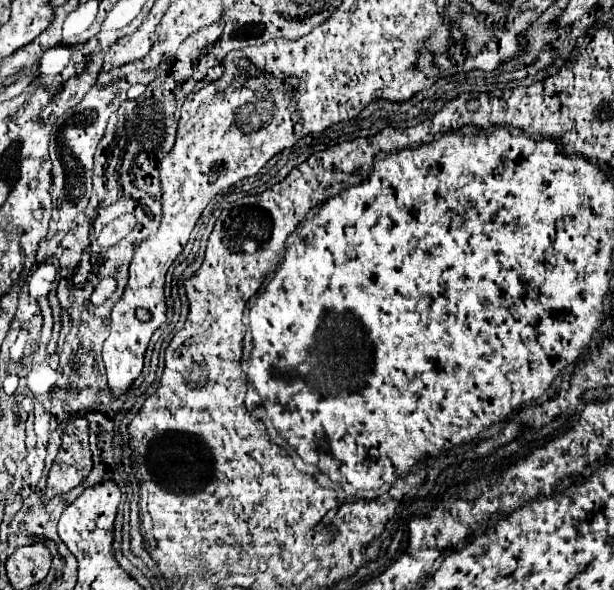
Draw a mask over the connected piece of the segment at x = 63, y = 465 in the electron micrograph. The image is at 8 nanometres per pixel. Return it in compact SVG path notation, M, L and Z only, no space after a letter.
M84 417L72 421L62 437L60 453L50 469L44 503L54 495L68 493L80 485L92 469L92 453L88 449L88 421Z

